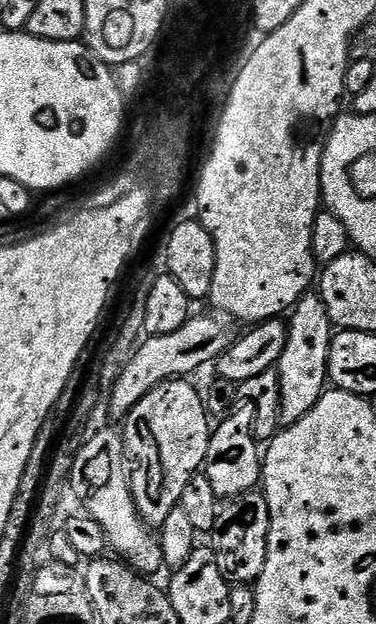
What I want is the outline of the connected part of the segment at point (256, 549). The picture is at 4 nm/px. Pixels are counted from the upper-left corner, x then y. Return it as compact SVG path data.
M254 491L234 497L218 512L217 522L211 534L213 557L219 563L219 571L233 587L249 587L260 577L267 559L269 538L269 508L264 492Z

